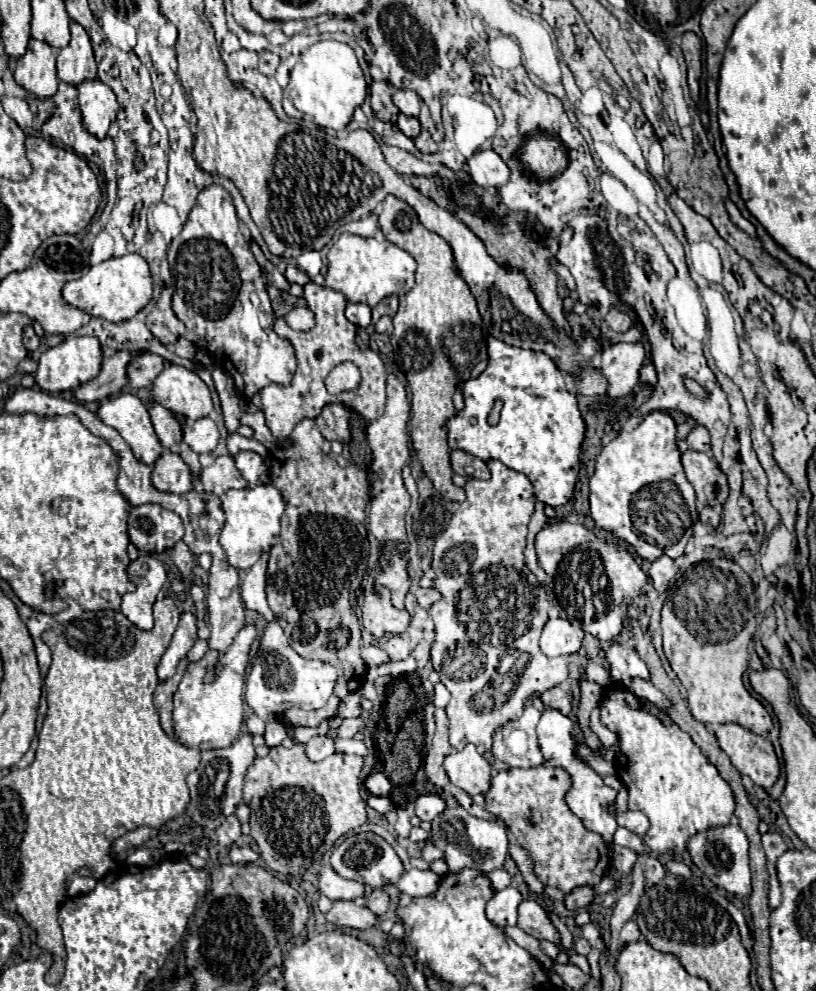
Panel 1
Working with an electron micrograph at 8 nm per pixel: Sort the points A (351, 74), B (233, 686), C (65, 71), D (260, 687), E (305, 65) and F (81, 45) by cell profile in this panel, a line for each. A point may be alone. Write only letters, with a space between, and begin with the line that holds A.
A E
B
C F
D

